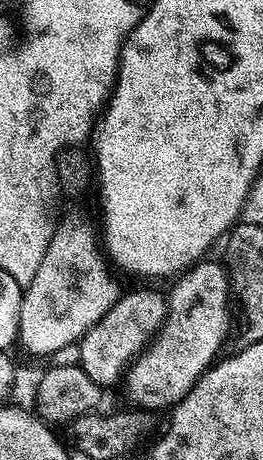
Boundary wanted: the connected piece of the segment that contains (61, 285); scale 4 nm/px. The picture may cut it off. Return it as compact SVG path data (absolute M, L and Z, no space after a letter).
M62 224L51 231L44 258L40 258L40 267L36 269L36 278L25 285L20 302L16 340L19 345L22 343L24 351L31 352L34 356L50 356L53 352L62 352L69 344L77 345L83 334L92 330L92 326L96 326L96 322L100 322L100 318L104 318L104 314L112 310L112 306L118 301L120 287L110 278L110 272L102 260L104 261L104 256L100 251L95 229L93 232L88 225Z

